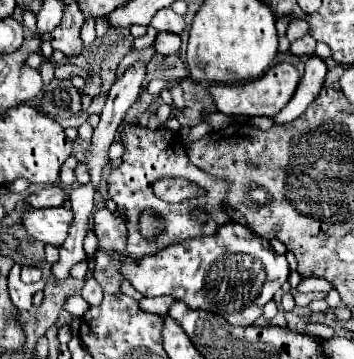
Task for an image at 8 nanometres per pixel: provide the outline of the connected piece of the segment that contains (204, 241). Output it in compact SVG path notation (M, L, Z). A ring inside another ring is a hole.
M102 208L102 210L94 212L94 228L92 230L98 238L98 250L106 252L110 258L114 254L120 254L120 274L140 294L144 294L144 296L164 296L164 294L168 294L172 298L186 302L190 308L220 314L232 326L252 326L258 320L258 316L262 314L264 304L268 304L272 300L274 292L288 280L288 274L290 274L286 258L282 254L276 254L262 236L258 236L256 232L252 232L250 228L246 228L238 222L220 226L218 232L212 234L212 236L196 236L196 238L186 238L184 242L170 244L168 248L164 248L156 254L148 254L144 258L130 258L126 254L128 234L126 228L124 228L124 220L120 216L112 214L110 210Z

